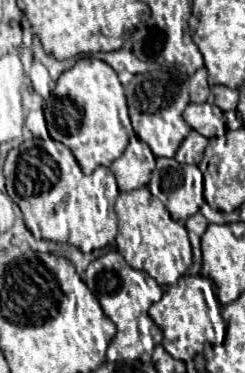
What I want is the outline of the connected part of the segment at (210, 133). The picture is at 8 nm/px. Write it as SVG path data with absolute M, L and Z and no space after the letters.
M207 102L189 104L185 108L185 122L207 138L224 136L227 131L223 111Z

